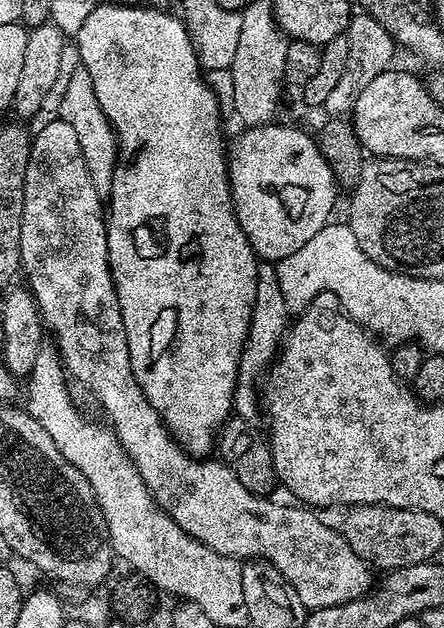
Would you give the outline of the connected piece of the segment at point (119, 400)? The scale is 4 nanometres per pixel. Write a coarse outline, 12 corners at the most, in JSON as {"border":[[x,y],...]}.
{"border":[[74,129],[32,135],[23,278],[67,378],[186,534],[306,609],[373,568],[304,505],[182,450],[130,369]]}

